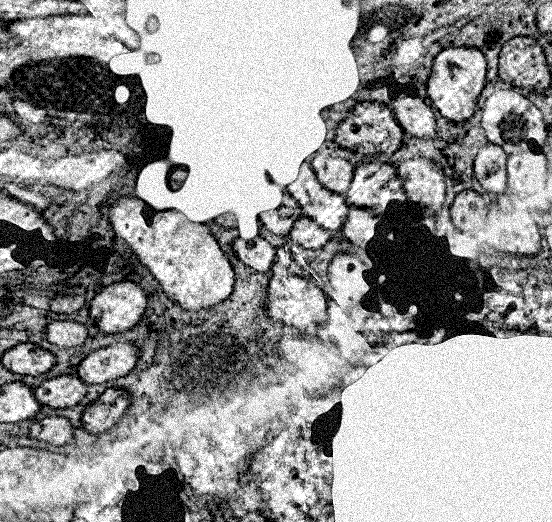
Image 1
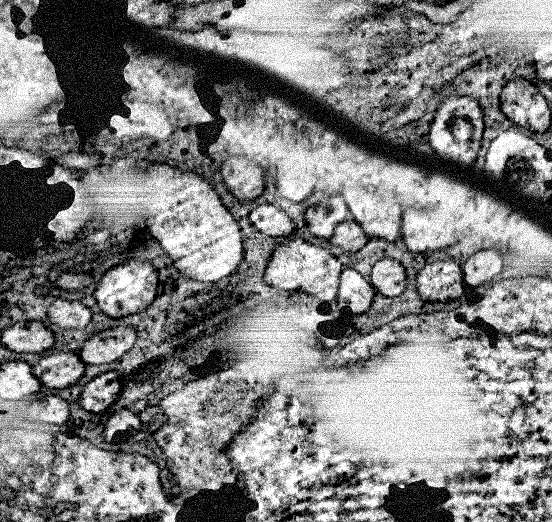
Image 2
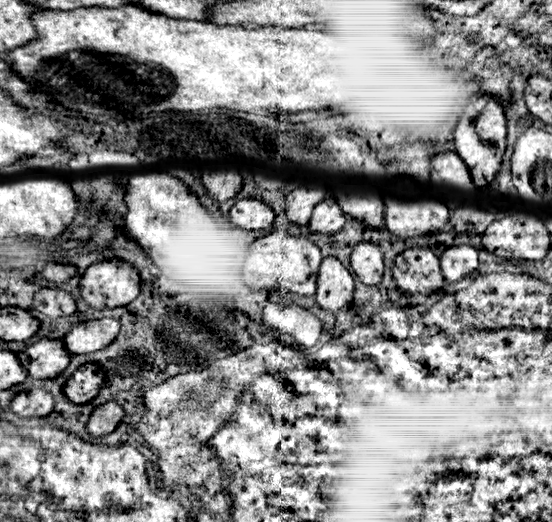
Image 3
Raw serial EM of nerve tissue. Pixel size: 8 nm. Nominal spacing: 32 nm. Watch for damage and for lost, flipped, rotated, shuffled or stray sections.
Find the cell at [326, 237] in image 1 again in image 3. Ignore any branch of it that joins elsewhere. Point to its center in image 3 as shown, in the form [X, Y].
[326, 216]

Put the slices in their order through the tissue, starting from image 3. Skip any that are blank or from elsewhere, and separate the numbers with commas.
3, 2, 1

